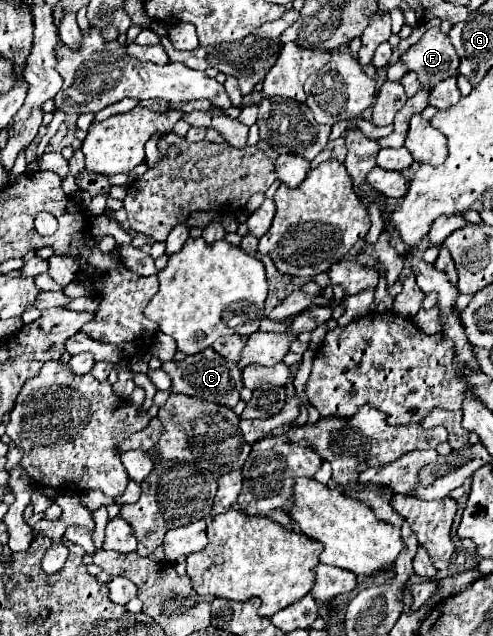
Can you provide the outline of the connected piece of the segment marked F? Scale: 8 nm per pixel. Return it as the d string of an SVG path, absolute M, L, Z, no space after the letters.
M433 27L399 57L399 63L417 73L421 87L433 87L457 73L459 57L449 37L441 33L439 27Z

